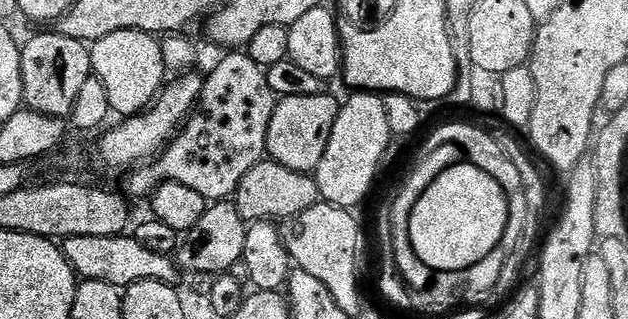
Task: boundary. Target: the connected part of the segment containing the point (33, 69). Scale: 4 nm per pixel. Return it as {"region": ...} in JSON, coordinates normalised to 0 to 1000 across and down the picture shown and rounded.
{"region":[[[92,97],[57,103],[45,132],[37,132],[32,182],[38,329],[73,367],[107,370],[118,335],[118,310],[124,310],[131,260],[148,238],[142,144]]]}

